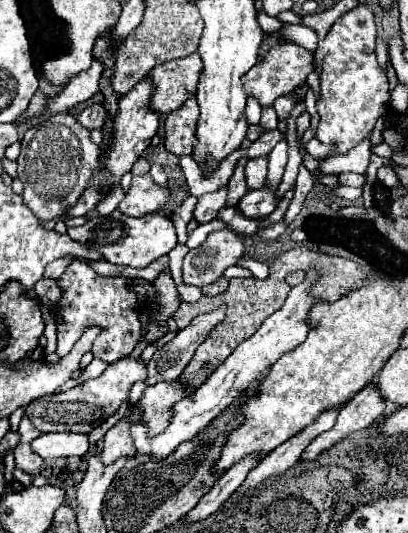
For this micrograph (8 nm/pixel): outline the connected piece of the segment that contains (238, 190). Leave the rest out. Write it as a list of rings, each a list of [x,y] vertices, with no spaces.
[[[240,158],[236,162],[236,170],[228,182],[228,204],[230,206],[236,206],[242,196],[248,192],[248,186],[246,186],[246,180],[244,180],[244,166],[246,166],[248,158]]]

